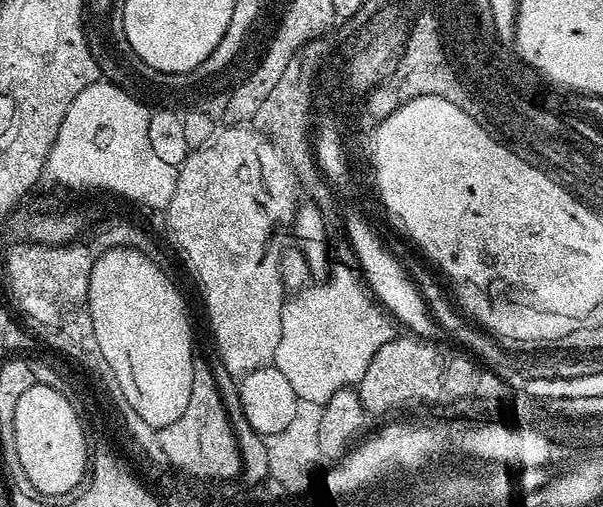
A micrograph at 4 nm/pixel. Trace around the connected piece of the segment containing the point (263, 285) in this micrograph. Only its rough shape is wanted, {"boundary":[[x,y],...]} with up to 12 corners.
{"boundary":[[251,126],[178,168],[166,228],[235,378],[280,346],[296,176]]}

